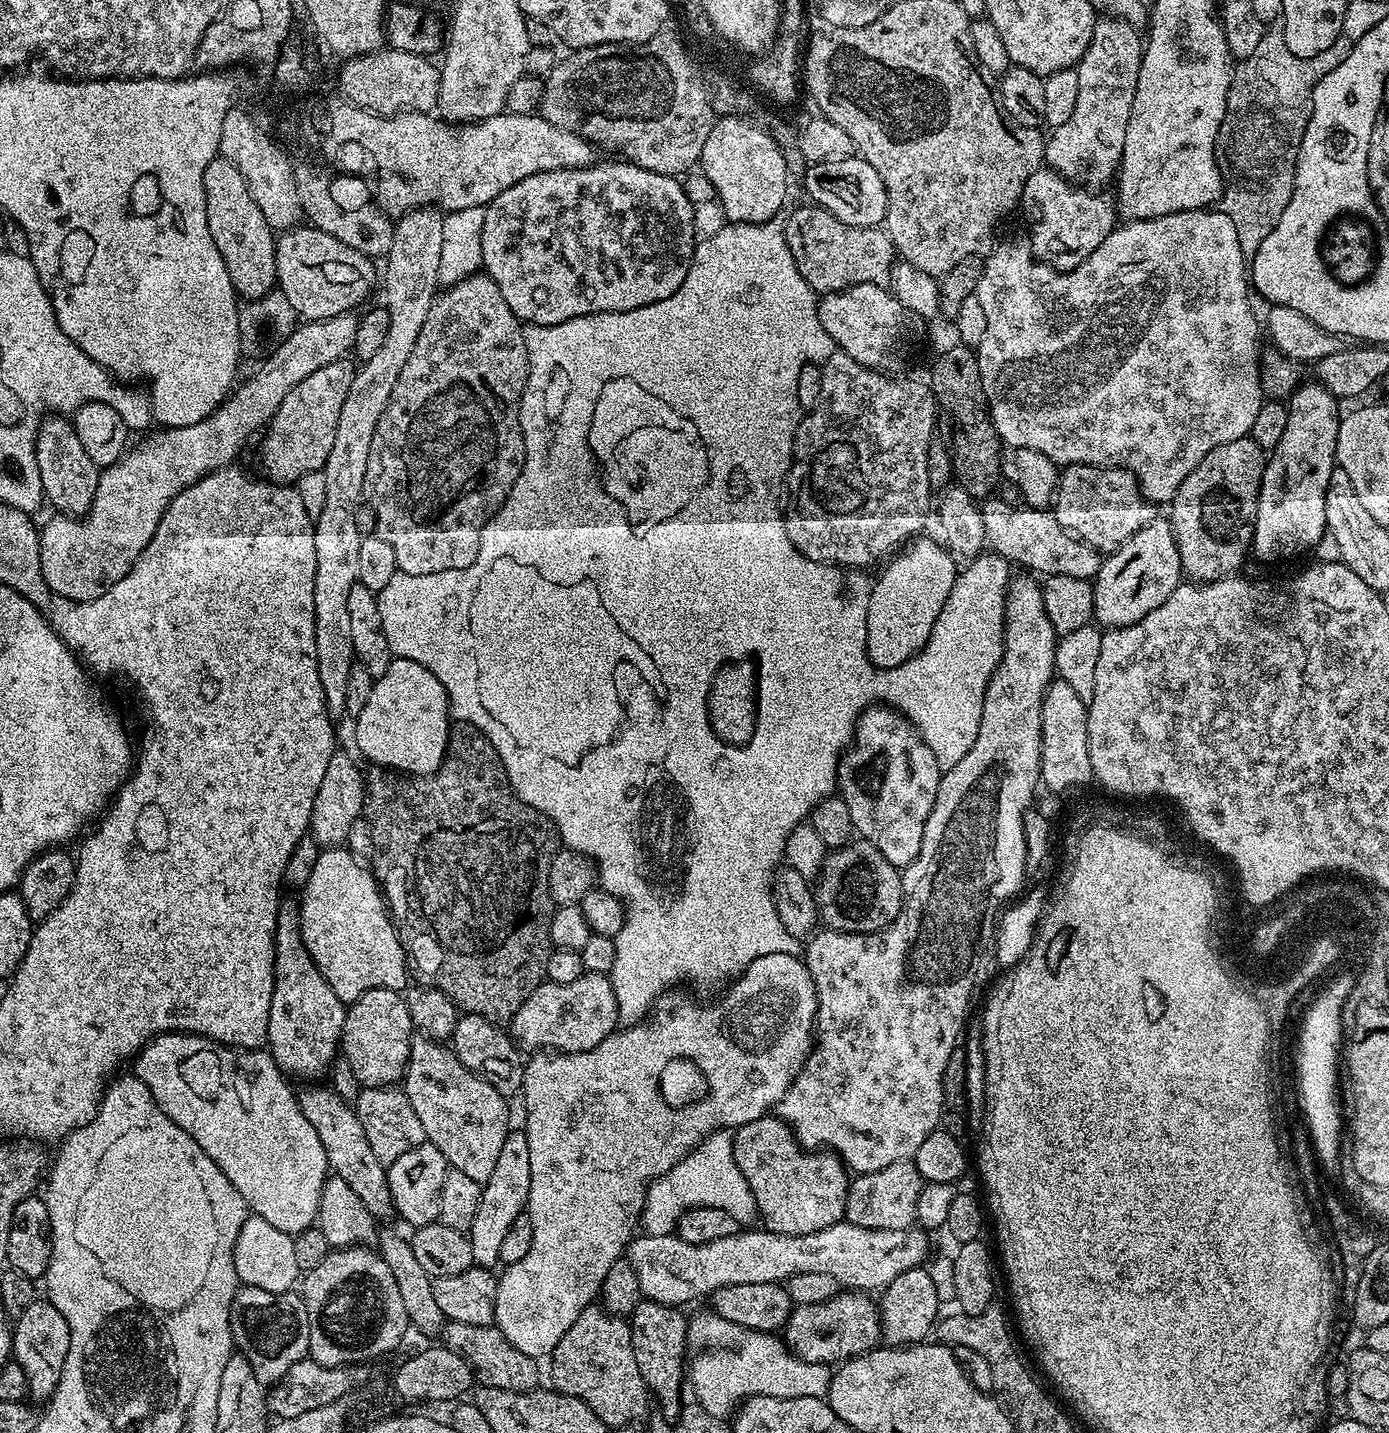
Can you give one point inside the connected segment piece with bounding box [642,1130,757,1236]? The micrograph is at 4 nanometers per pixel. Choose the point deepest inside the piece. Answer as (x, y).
(708, 1176)

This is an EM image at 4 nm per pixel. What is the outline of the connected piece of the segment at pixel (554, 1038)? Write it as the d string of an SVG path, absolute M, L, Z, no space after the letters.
M585 972L582 978L575 982L566 982L565 984L553 984L545 982L540 984L522 1002L518 1014L510 1021L510 1035L521 1049L536 1048L532 1050L567 1050L570 1052L585 1052L594 1050L605 1038L617 1031L618 1021L618 1002L614 998L614 986L608 976Z

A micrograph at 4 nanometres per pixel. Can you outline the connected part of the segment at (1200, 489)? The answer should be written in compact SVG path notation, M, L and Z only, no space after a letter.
M1252 439L1226 442L1210 450L1176 491L1170 502L1170 523L1178 546L1180 567L1189 581L1207 586L1222 580L1233 575L1244 555L1249 555L1265 463L1264 449Z

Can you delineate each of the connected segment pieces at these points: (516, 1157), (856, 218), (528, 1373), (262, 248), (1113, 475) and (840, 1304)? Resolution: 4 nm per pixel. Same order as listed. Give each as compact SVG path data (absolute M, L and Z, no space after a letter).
M509 1131L506 1142L502 1142L502 1151L498 1153L498 1162L490 1178L482 1186L482 1202L478 1206L478 1215L466 1233L472 1247L473 1265L491 1269L500 1259L498 1249L510 1222L518 1218L528 1207L530 1194L530 1142L527 1131Z
M853 154L842 158L838 162L822 162L821 164L808 164L808 173L804 176L804 188L808 191L808 196L813 205L824 208L838 222L846 222L846 226L858 226L859 228L878 228L881 227L888 213L887 188L883 184L878 171L871 166L859 154Z
M448 1322L444 1326L442 1340L451 1352L462 1354L472 1367L475 1379L485 1388L530 1392L539 1385L536 1384L540 1380L537 1357L522 1354L522 1350L515 1348L492 1324L466 1326L466 1322Z
M217 158L210 162L210 166L206 166L204 189L206 222L210 226L210 238L214 238L214 246L218 246L222 262L226 262L226 270L230 274L230 282L237 297L257 300L270 294L277 287L277 237L266 218L262 218L262 210L258 210L254 198L250 198L246 178L238 174L238 170L230 161Z
M1069 464L1060 472L1060 481L1056 483L1056 494L1050 511L1065 532L1071 532L1101 554L1115 552L1154 518L1153 505L1144 499L1140 483L1133 472L1127 472L1125 468L1100 468L1096 464Z
M840 1290L829 1300L793 1307L782 1339L800 1360L808 1364L836 1366L854 1356L870 1352L881 1343L880 1309L864 1290Z

